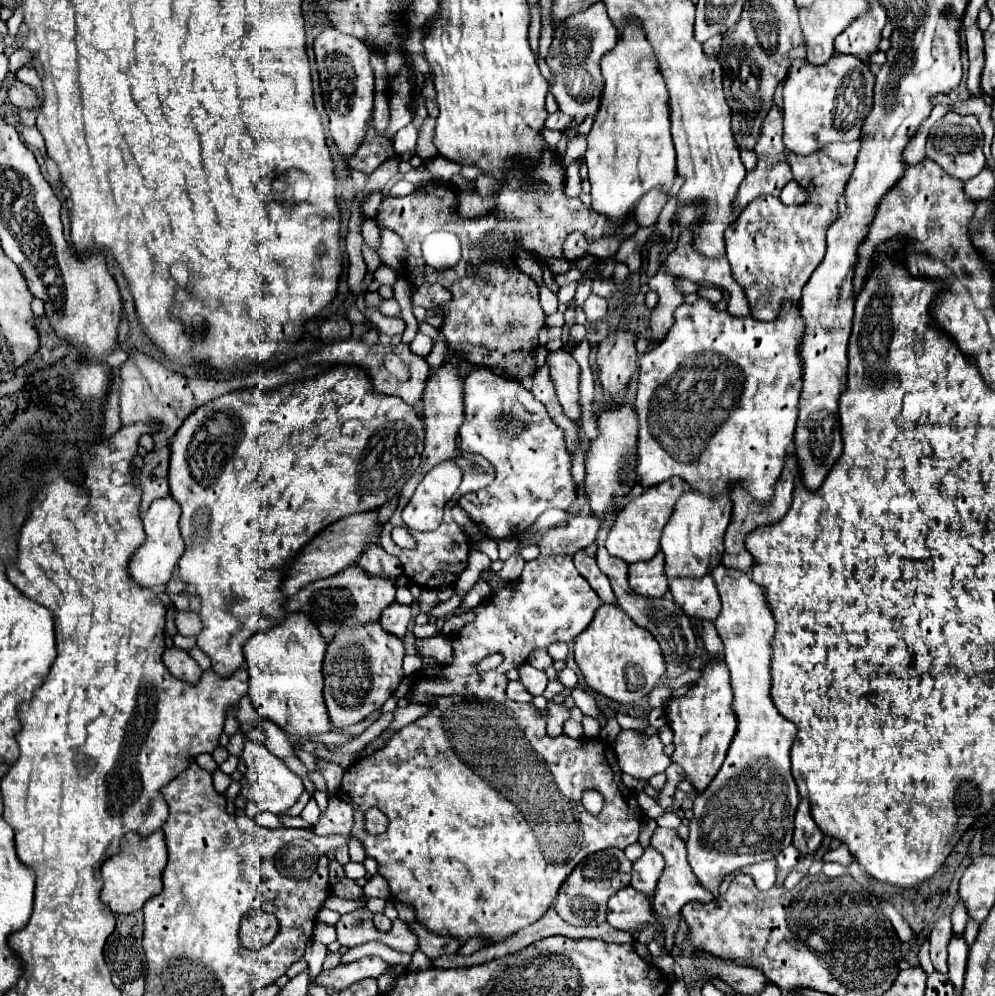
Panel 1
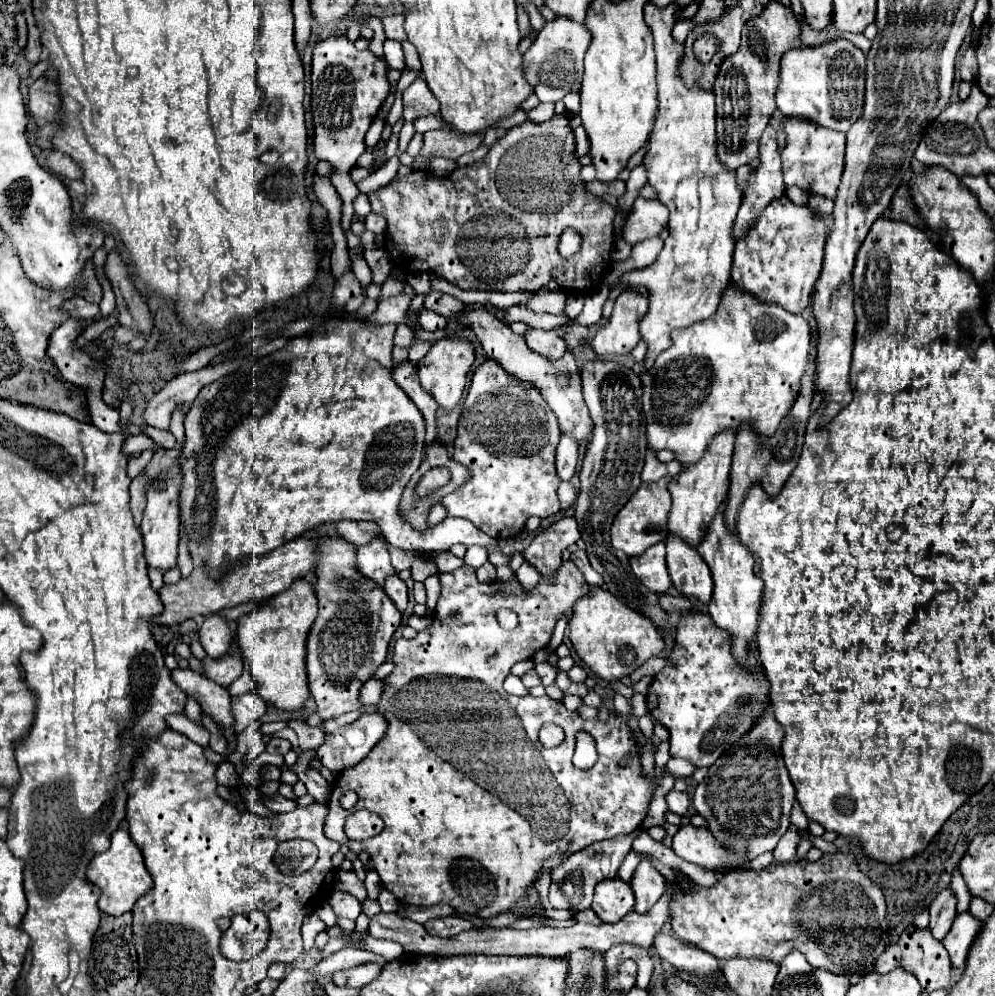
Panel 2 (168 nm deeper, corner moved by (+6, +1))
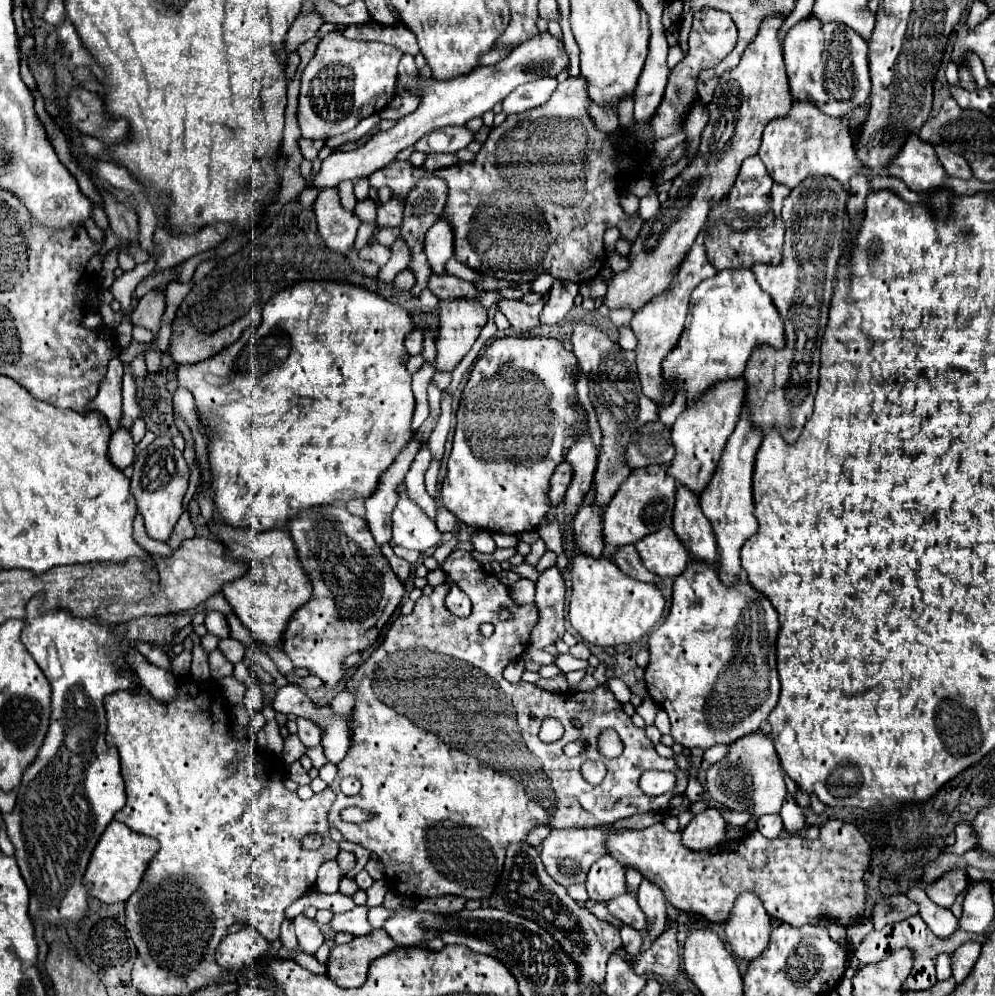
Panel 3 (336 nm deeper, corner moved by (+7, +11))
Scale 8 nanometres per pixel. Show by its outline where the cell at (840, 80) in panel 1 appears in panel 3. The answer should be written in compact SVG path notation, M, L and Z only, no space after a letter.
M809 16L785 34L783 56L789 88L795 100L813 102L821 112L835 118L843 118L867 102L867 42L857 32L849 30L849 26L841 26L839 22L823 24L817 18Z

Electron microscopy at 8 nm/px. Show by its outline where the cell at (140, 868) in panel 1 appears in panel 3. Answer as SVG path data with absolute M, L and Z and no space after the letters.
M113 820L105 834L101 836L101 840L97 842L91 862L87 866L85 872L85 882L91 882L91 896L95 896L97 900L105 902L105 904L117 904L117 902L125 902L129 900L129 896L137 890L143 872L147 870L153 854L157 852L157 842L149 836L137 834L131 828L127 828L125 824Z

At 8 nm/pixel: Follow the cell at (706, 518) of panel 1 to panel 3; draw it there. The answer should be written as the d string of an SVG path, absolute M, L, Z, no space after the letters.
M739 378L737 382L721 382L721 386L713 390L713 394L705 394L701 402L695 402L687 410L683 410L679 418L675 420L671 428L671 442L675 446L675 458L667 474L673 476L679 486L687 486L695 494L701 494L711 482L713 472L717 470L719 458L723 454L723 448L739 422L743 398L745 398L743 388L745 388L743 378Z

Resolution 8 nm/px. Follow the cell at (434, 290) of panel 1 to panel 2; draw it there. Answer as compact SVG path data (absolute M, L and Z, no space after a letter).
M430 292L424 300L424 306L440 316L444 316L450 322L458 322L462 326L466 326L472 336L482 344L482 348L486 350L486 354L494 360L500 360L504 370L518 378L524 380L528 384L534 384L534 388L538 388L544 396L544 400L548 402L550 410L558 416L560 422L560 430L562 434L570 436L578 446L586 448L586 444L590 444L590 432L594 430L594 424L590 420L588 408L582 400L582 380L580 380L580 372L578 366L574 362L574 356L570 352L566 352L562 358L558 360L548 360L544 356L538 356L534 350L530 350L524 342L522 336L514 334L506 324L502 324L490 310L486 304L466 304L450 294L442 294L442 292Z

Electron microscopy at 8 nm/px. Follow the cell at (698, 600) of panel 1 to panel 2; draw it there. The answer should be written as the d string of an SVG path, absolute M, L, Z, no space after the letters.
M674 534L666 538L666 550L668 572L674 580L674 586L684 596L690 596L698 600L702 606L706 606L712 594L712 576L710 568L706 568L698 550L688 546L682 538Z

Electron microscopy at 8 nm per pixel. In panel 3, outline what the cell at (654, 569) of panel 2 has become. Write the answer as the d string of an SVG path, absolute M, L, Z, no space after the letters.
M671 528L649 534L649 538L643 538L641 542L637 542L635 548L639 552L643 566L649 572L659 574L663 578L681 576L689 560L685 558L685 550L681 550L681 544L677 542L677 538L673 538Z

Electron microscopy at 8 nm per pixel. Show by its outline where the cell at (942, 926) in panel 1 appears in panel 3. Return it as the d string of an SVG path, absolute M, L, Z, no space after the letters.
M951 870L939 876L935 882L931 882L925 892L927 896L941 908L951 908L955 904L955 898L967 888L967 874L963 870Z

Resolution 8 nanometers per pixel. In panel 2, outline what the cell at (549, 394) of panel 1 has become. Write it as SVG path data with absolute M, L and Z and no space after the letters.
M562 434L556 449L556 472L560 480L569 481L576 472L579 446L565 434Z

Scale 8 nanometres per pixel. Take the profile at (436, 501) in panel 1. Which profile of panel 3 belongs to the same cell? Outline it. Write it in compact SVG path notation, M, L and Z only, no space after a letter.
M499 338L479 354L461 396L453 450L439 492L443 506L461 522L503 534L535 530L541 524L551 506L549 480L573 442L569 438L569 422L573 422L569 398L575 398L575 380L571 378L575 364L575 354L553 338Z

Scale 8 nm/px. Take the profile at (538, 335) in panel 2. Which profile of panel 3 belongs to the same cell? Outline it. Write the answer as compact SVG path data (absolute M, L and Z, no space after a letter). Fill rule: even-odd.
M501 300L499 302L499 310L507 316L507 320L513 326L513 330L529 332L539 322L539 314L543 310L543 302L539 300L535 304L525 304L521 300ZM531 322L535 322L535 324L531 324Z

